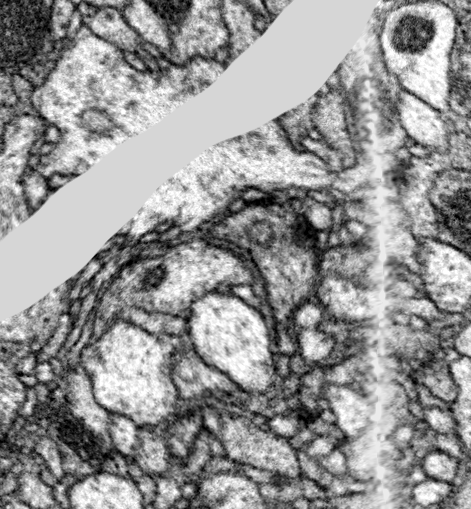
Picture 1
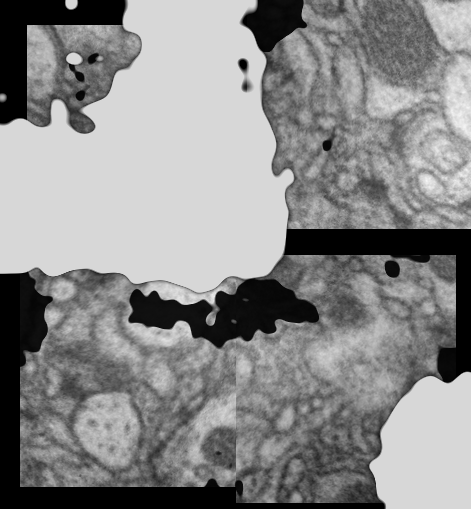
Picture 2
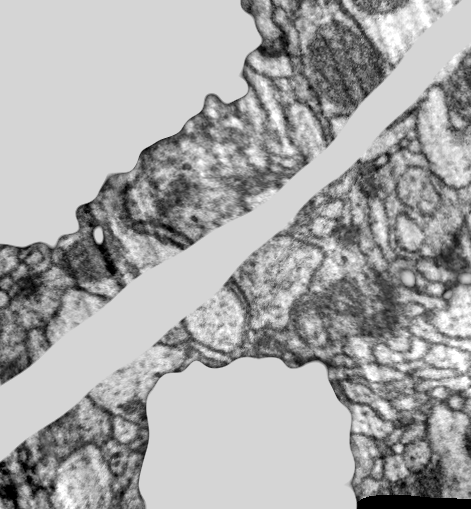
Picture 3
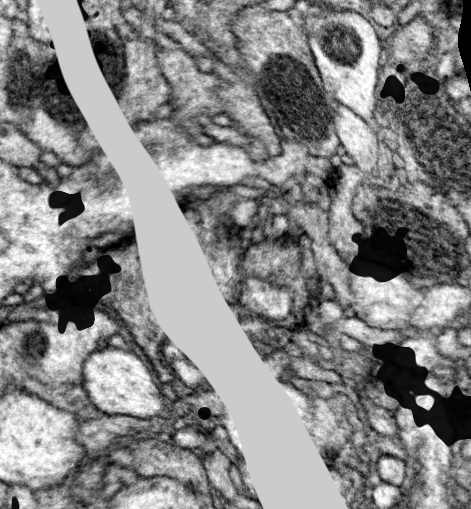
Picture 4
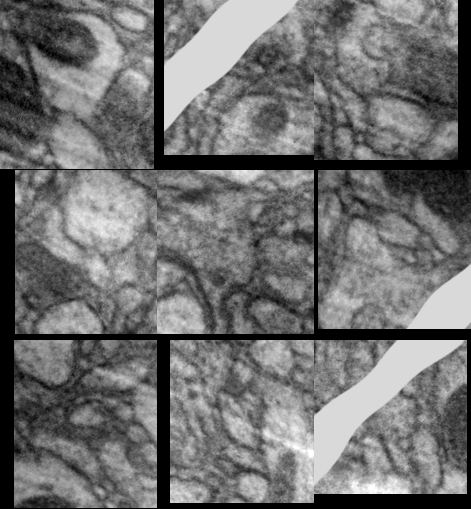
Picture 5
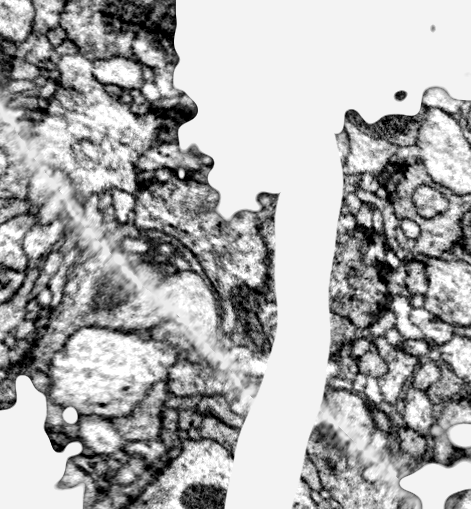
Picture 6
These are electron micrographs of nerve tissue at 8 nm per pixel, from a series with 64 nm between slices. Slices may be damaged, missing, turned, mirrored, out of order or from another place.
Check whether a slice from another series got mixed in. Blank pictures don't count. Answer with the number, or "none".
none

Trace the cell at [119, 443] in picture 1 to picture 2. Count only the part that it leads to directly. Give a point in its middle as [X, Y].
[159, 376]

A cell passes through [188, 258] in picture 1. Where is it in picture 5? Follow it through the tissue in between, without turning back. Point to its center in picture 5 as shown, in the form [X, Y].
[289, 132]

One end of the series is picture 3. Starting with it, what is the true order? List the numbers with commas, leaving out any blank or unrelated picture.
3, 2, 6, 5, 4, 1

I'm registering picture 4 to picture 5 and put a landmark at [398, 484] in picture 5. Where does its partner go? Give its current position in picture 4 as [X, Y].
[229, 157]

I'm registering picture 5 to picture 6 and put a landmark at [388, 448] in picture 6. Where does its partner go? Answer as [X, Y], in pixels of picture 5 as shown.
[207, 453]

